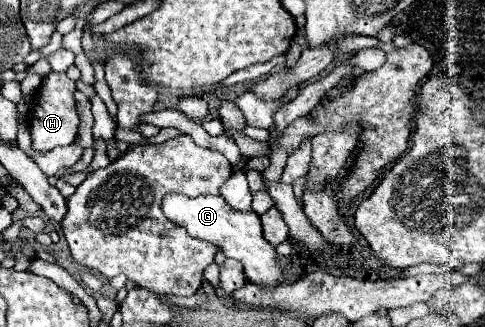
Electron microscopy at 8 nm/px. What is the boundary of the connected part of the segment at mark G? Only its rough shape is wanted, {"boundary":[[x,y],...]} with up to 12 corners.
{"boundary":[[168,194],[162,210],[244,264],[260,288],[286,280],[256,212],[222,196]]}

